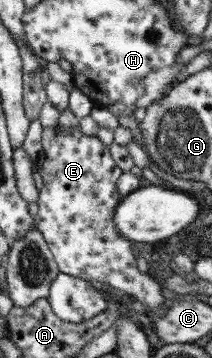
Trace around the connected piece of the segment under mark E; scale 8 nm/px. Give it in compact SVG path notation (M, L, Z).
M61 125L43 127L41 132L42 152L36 168L41 174L44 188L39 195L39 213L35 220L38 230L45 235L46 242L55 254L61 273L70 274L88 282L104 282L112 288L130 295L152 308L164 308L169 300L162 296L162 288L152 275L142 274L138 260L134 256L132 241L118 231L114 221L117 210L124 196L118 190L119 179L123 176L122 168L114 161L111 148L106 146L97 135L86 135L81 127L68 130Z

